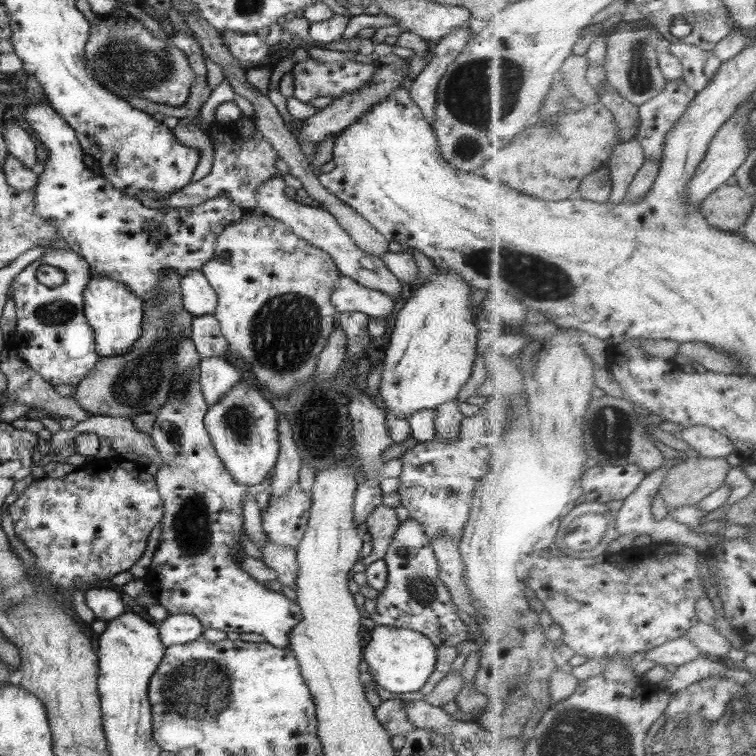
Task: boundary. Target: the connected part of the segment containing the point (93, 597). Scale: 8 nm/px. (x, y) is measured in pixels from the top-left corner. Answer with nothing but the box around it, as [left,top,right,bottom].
[84,586,125,622]

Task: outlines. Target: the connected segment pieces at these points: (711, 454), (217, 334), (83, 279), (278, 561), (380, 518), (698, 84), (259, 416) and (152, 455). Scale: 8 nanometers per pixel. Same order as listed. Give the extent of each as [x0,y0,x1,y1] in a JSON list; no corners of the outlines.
[[679,426,738,458],[189,314,229,359],[6,247,101,384],[259,538,299,589],[362,504,400,566],[665,40,723,91],[203,379,280,486],[76,412,164,470]]

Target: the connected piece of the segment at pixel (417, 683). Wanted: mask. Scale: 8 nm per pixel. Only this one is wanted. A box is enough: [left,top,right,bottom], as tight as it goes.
[363,625,437,694]

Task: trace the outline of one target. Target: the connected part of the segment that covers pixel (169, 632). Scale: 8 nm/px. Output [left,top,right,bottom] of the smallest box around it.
[157,614,205,647]

